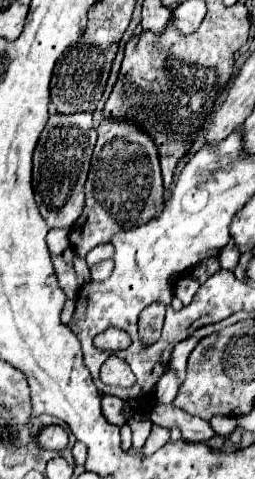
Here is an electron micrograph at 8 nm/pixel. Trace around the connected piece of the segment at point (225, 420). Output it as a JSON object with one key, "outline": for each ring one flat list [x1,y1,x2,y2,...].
{"outline":[[213,416,211,418,211,428,215,430,215,434,229,436,239,428,239,424,237,424,237,418,231,418,231,416]]}

